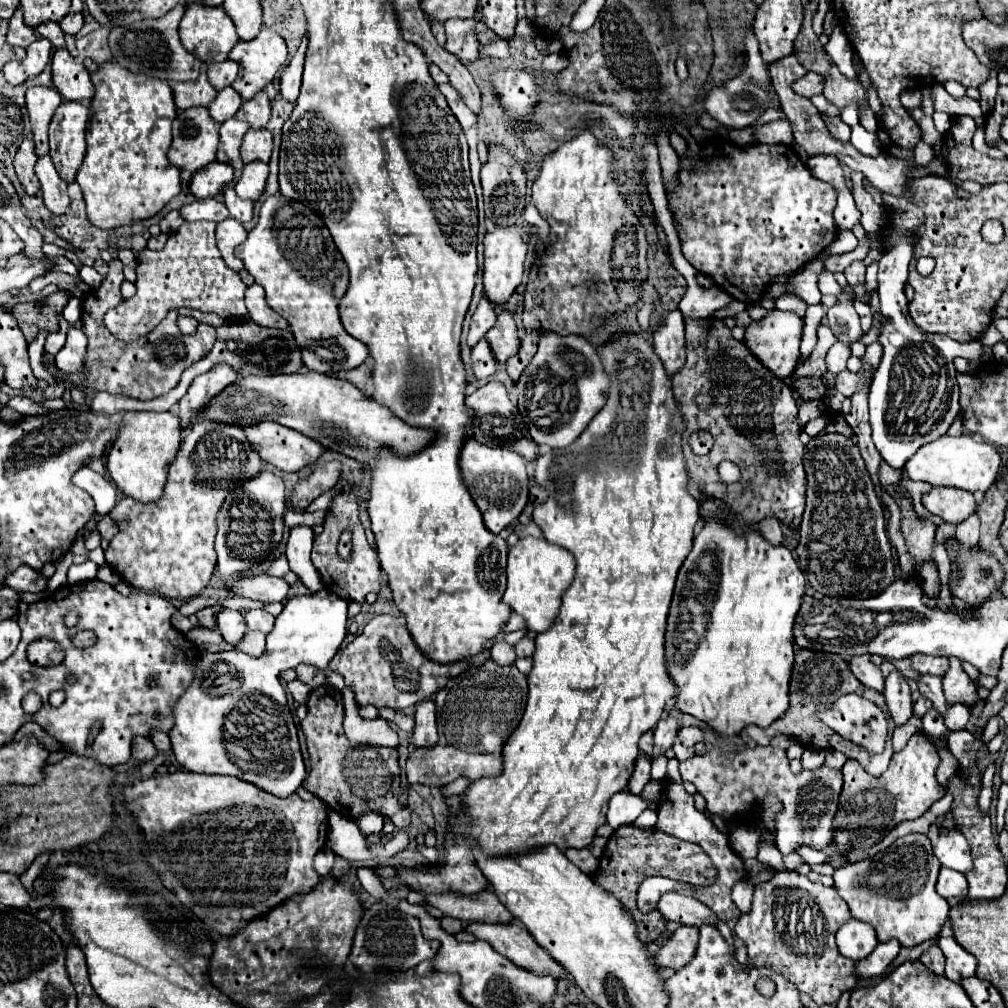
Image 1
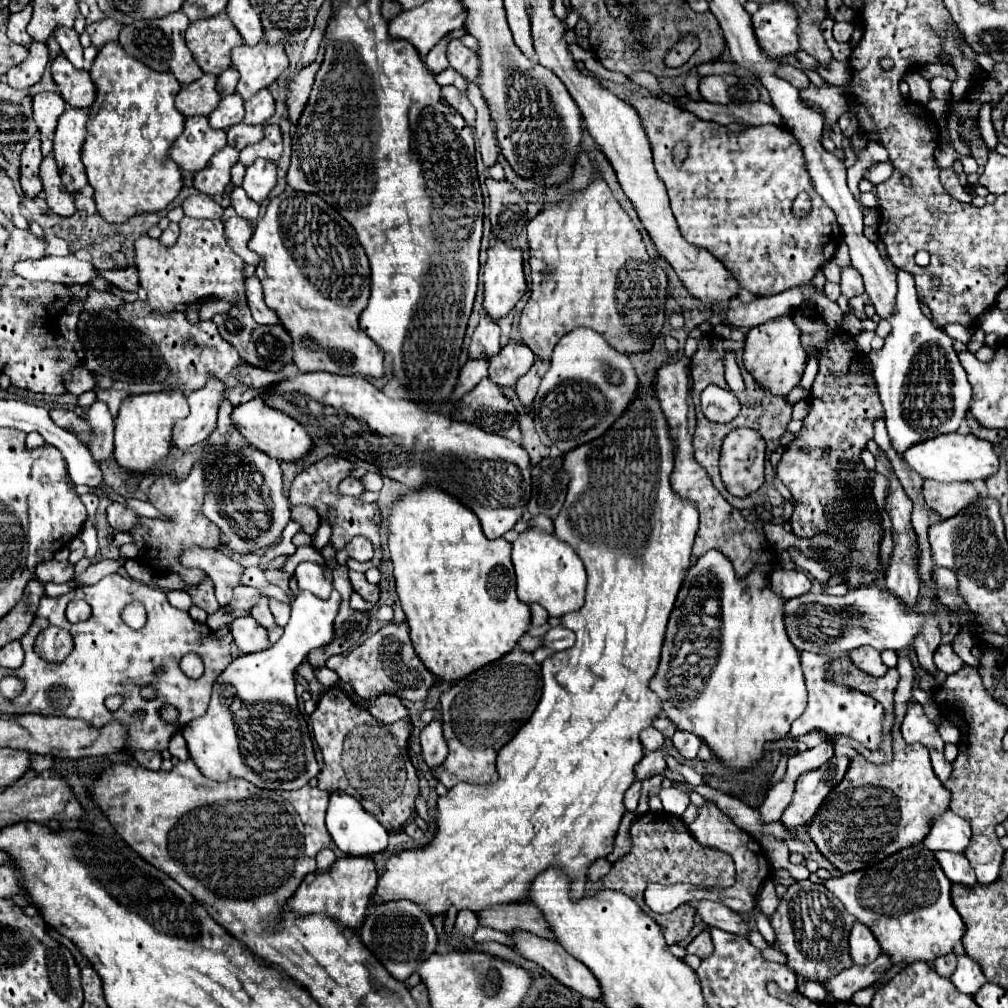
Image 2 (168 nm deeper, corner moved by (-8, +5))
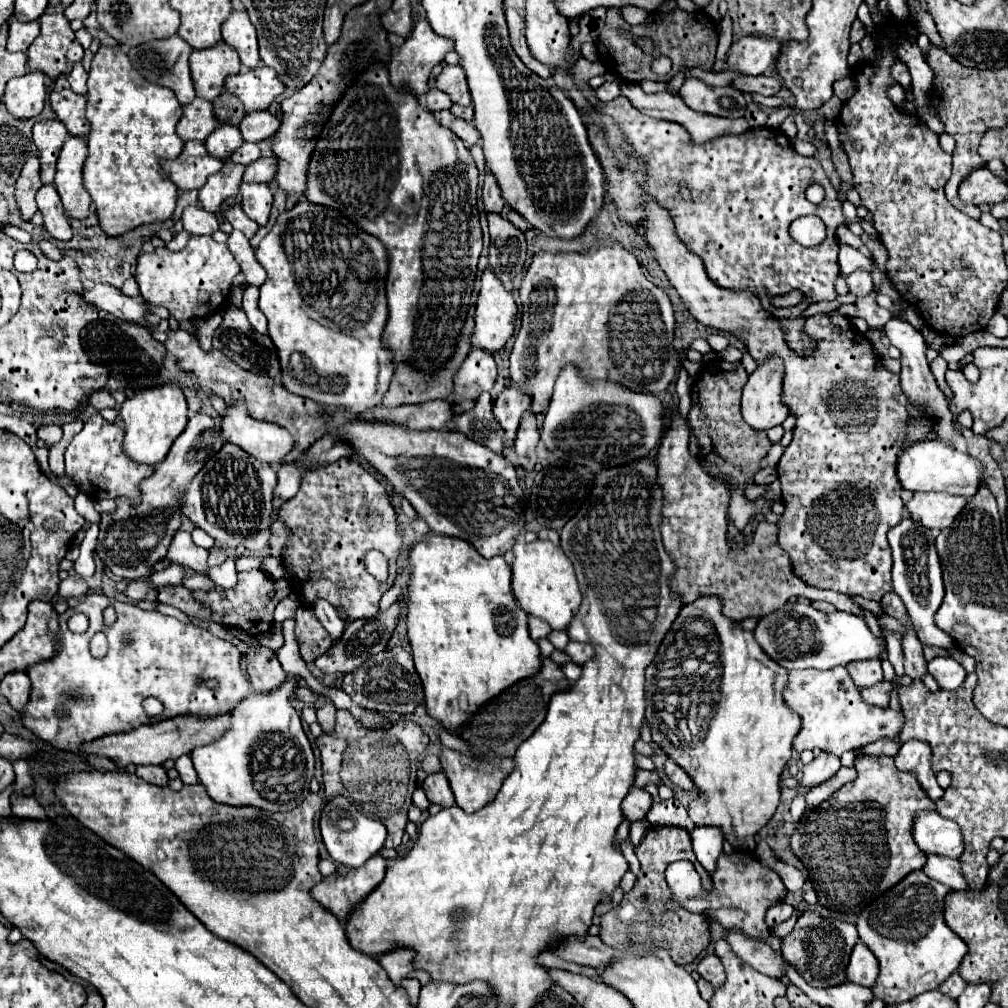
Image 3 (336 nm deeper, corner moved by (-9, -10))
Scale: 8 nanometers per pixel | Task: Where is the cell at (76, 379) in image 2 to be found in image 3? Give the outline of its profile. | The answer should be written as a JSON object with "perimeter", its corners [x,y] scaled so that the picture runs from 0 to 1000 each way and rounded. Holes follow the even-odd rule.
{"perimeter":[[[102,385],[102,387],[94,387],[94,389],[90,391],[88,401],[90,401],[92,405],[100,407],[100,405],[112,405],[112,403],[114,403],[114,397],[112,397],[112,393]]]}

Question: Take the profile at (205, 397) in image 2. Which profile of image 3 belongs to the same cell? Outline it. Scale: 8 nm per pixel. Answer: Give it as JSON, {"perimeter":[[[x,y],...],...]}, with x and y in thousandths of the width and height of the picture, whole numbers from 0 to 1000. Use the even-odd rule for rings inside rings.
{"perimeter":[[[195,409],[188,415],[184,429],[180,429],[180,433],[172,438],[166,454],[154,462],[154,470],[142,478],[140,500],[126,500],[126,496],[116,496],[118,504],[114,510],[100,510],[94,550],[114,571],[124,575],[148,571],[148,562],[164,554],[172,530],[180,518],[180,504],[176,496],[178,488],[182,488],[180,482],[186,482],[189,472],[193,472],[201,460],[219,446],[221,440],[223,437],[213,425],[211,415],[207,411]]]}

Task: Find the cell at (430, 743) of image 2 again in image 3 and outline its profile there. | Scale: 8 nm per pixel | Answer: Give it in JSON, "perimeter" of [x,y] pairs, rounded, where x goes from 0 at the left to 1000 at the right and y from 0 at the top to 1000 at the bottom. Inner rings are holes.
{"perimeter":[[[439,764],[424,768],[424,772],[420,776],[420,784],[422,784],[428,798],[438,798],[438,800],[449,800],[451,798],[449,786],[445,782],[445,776],[443,776],[443,770],[439,768]]]}

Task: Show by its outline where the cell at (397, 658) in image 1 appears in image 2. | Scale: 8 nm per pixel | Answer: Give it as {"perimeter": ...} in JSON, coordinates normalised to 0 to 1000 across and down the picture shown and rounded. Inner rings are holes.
{"perimeter":[[[385,618],[375,628],[367,630],[359,640],[351,642],[345,650],[331,650],[323,656],[323,662],[335,668],[335,672],[347,678],[355,691],[367,693],[379,688],[393,689],[405,695],[421,695],[425,684],[431,680],[431,670],[421,662],[421,658],[411,648],[405,620],[403,618]]]}

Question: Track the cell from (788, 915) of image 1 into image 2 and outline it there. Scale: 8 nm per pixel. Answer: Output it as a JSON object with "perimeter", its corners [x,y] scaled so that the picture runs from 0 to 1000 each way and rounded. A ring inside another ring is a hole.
{"perimeter":[[[792,874],[782,880],[780,890],[774,892],[770,906],[764,912],[770,926],[768,939],[780,945],[780,957],[792,967],[819,973],[845,957],[845,949],[841,945],[841,928],[847,914],[849,910],[843,908],[835,894],[831,894],[817,878]]]}

